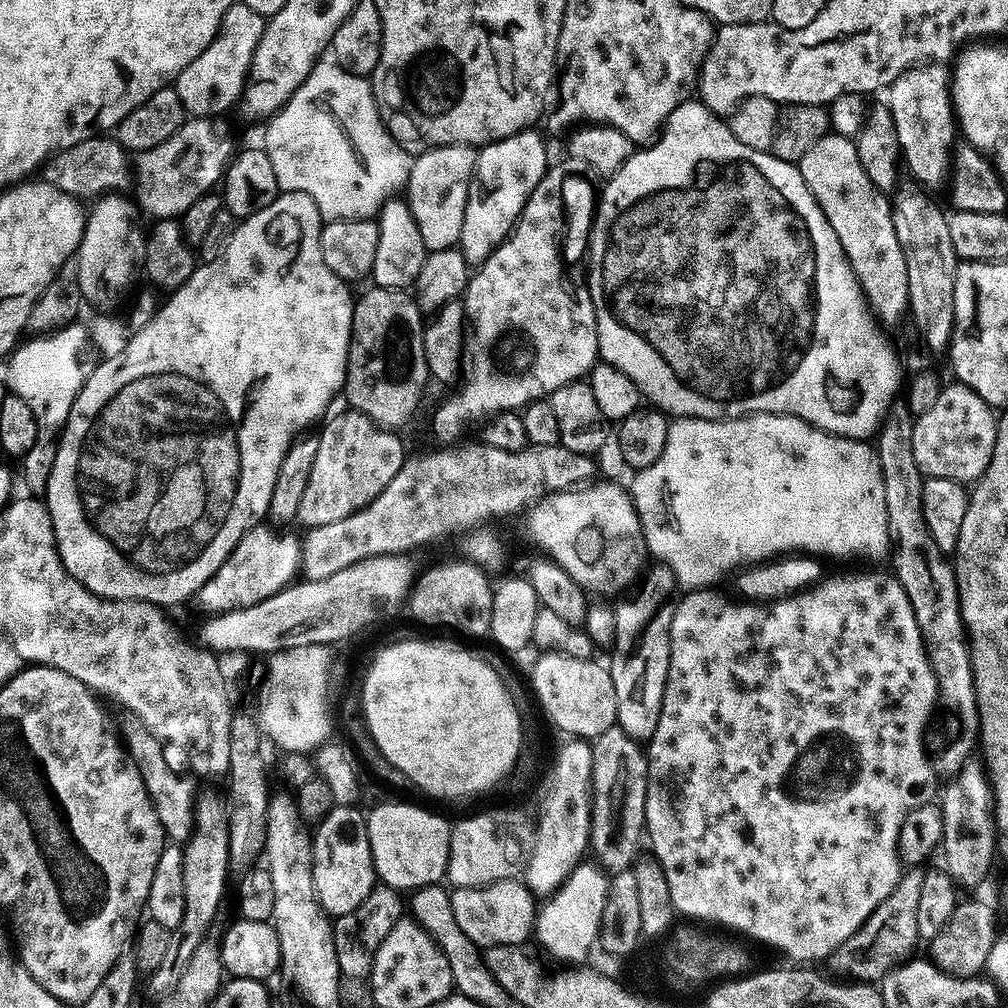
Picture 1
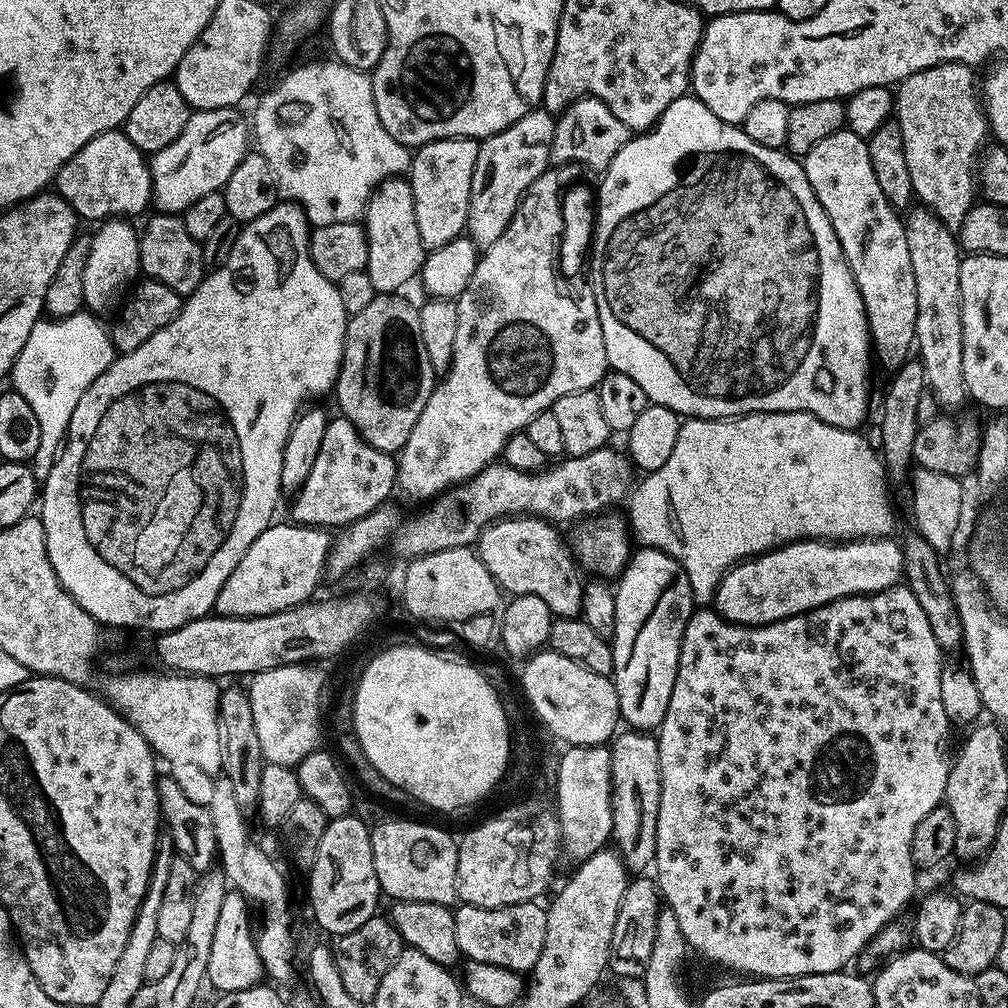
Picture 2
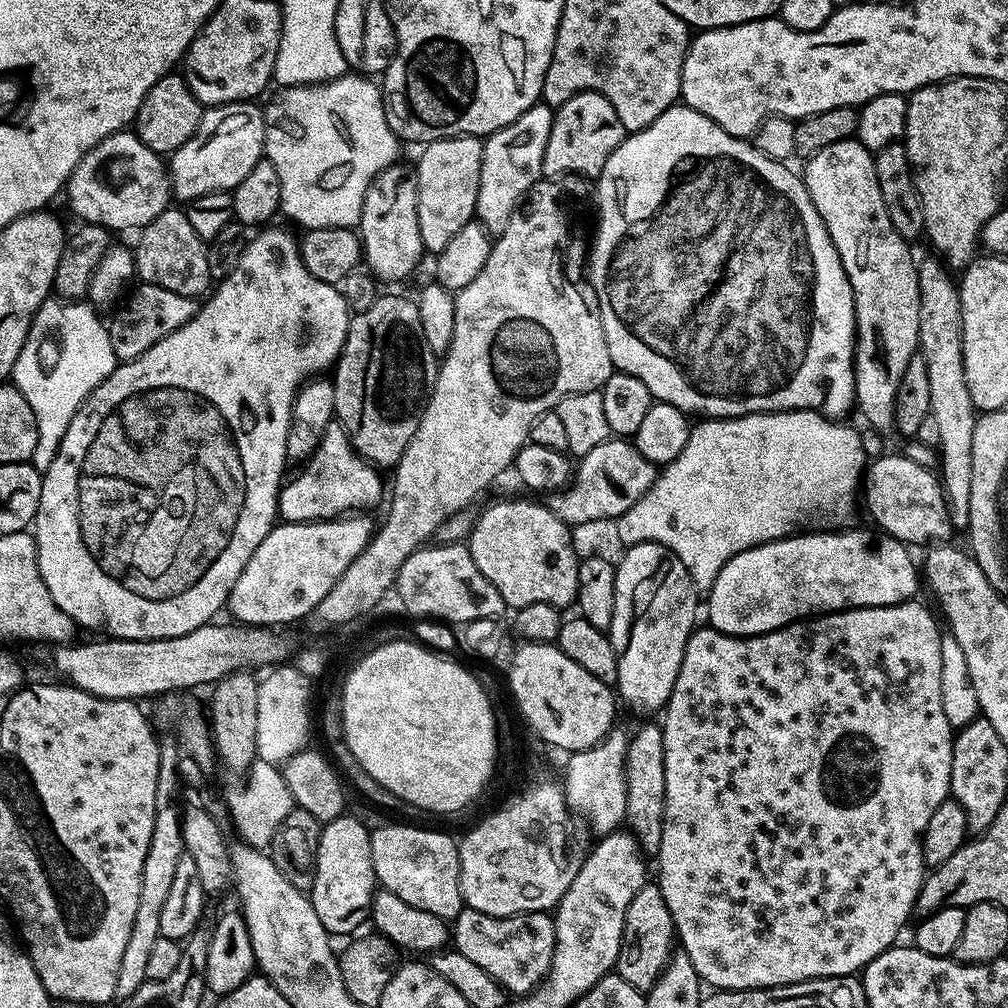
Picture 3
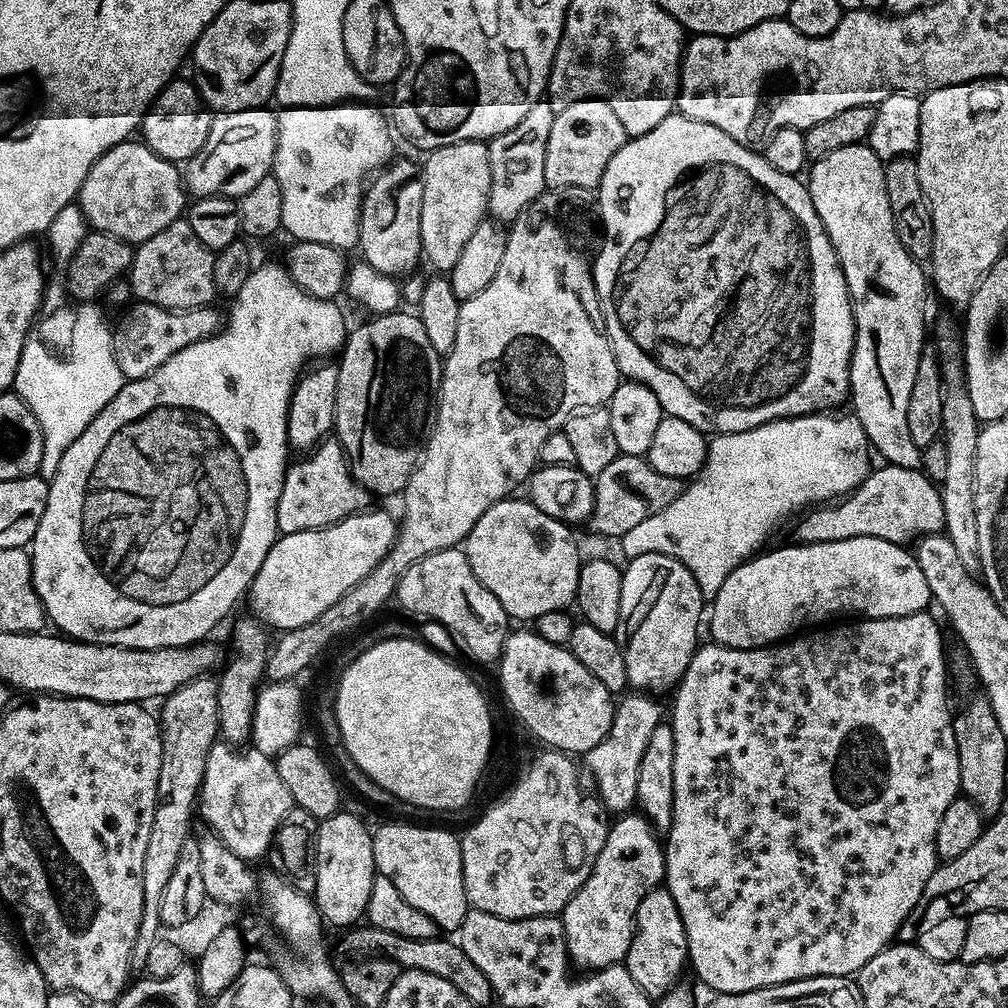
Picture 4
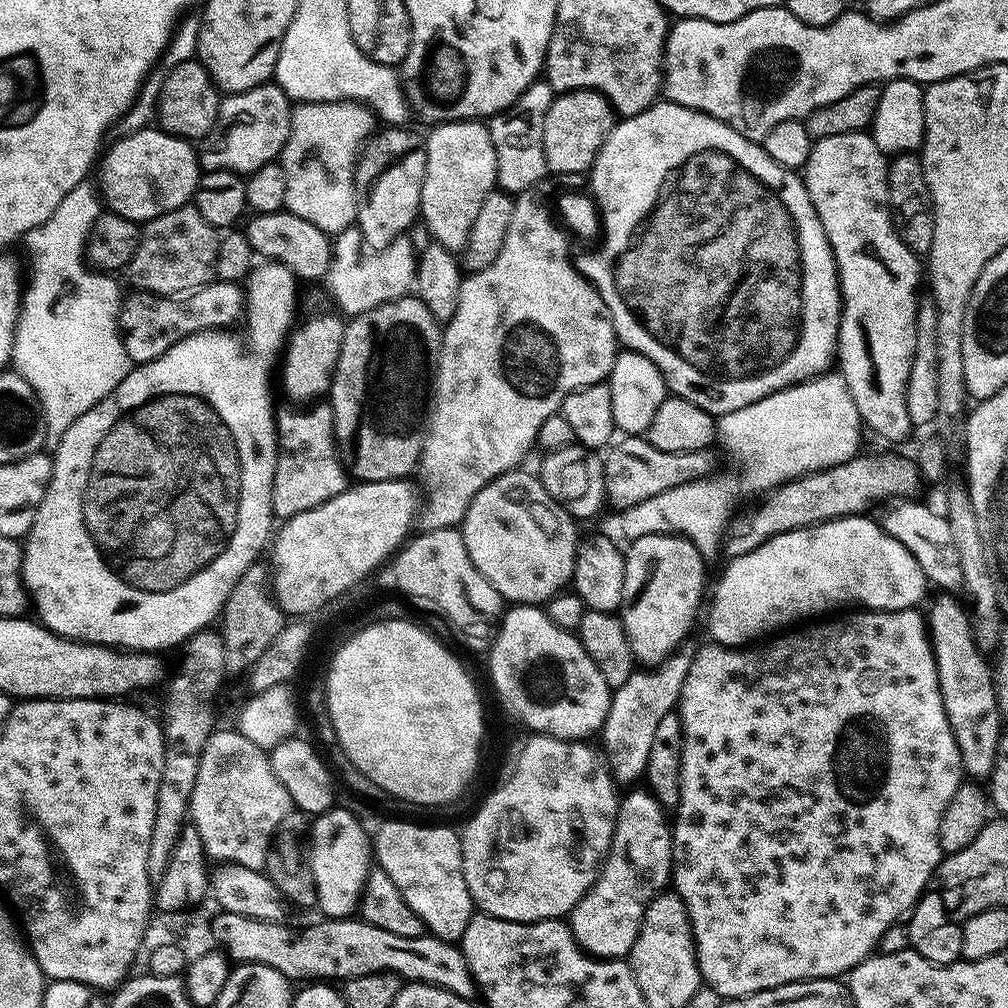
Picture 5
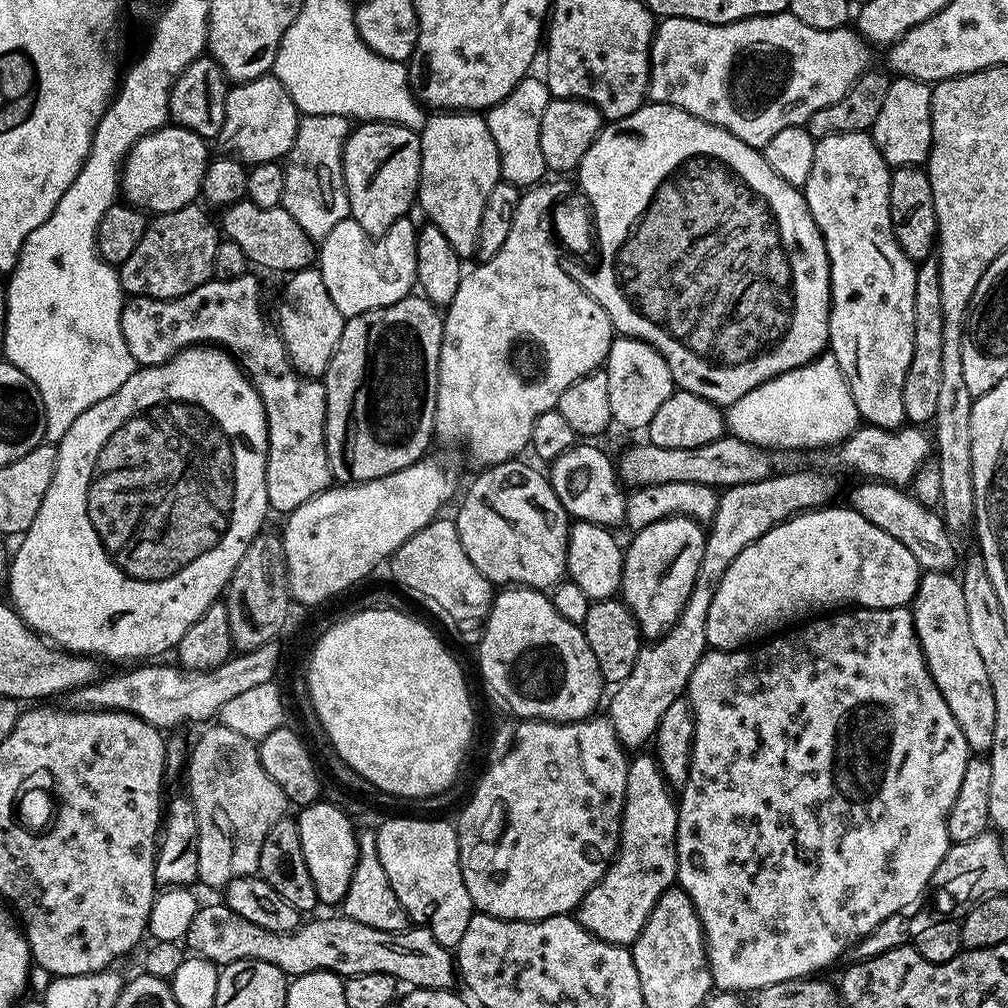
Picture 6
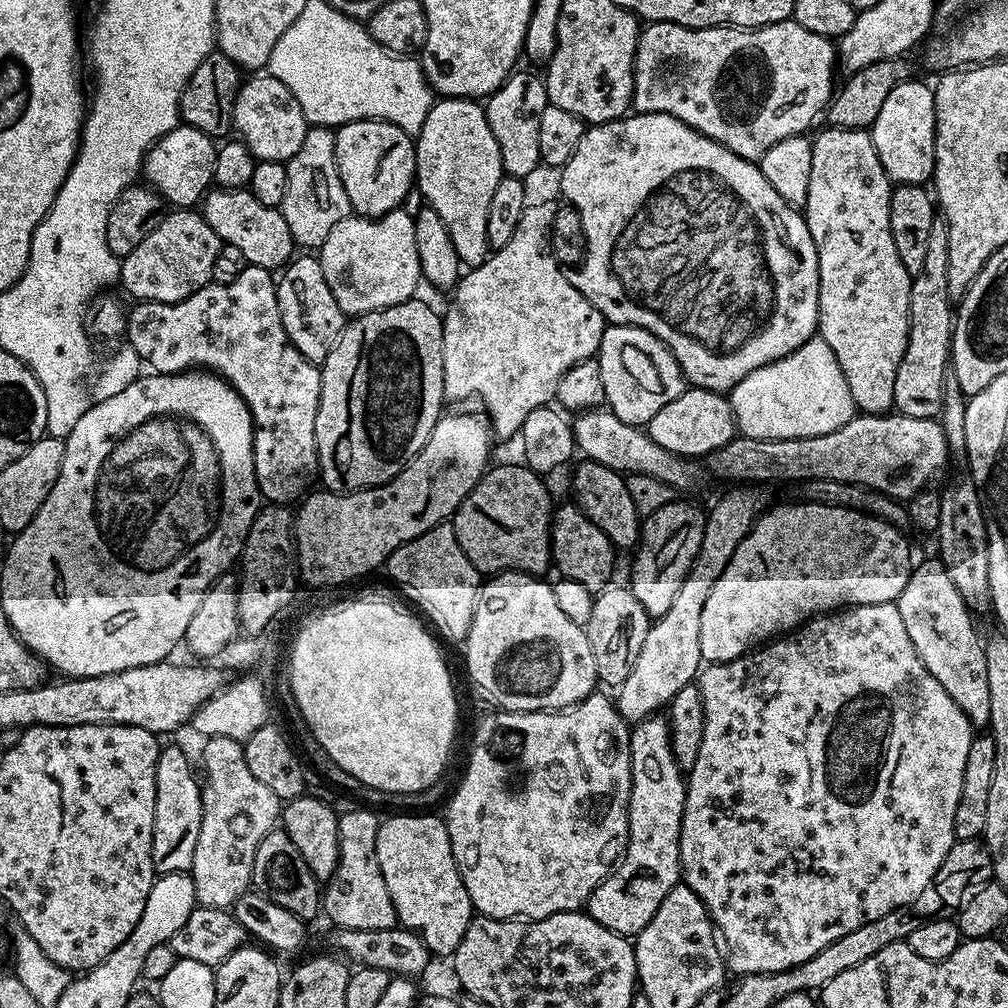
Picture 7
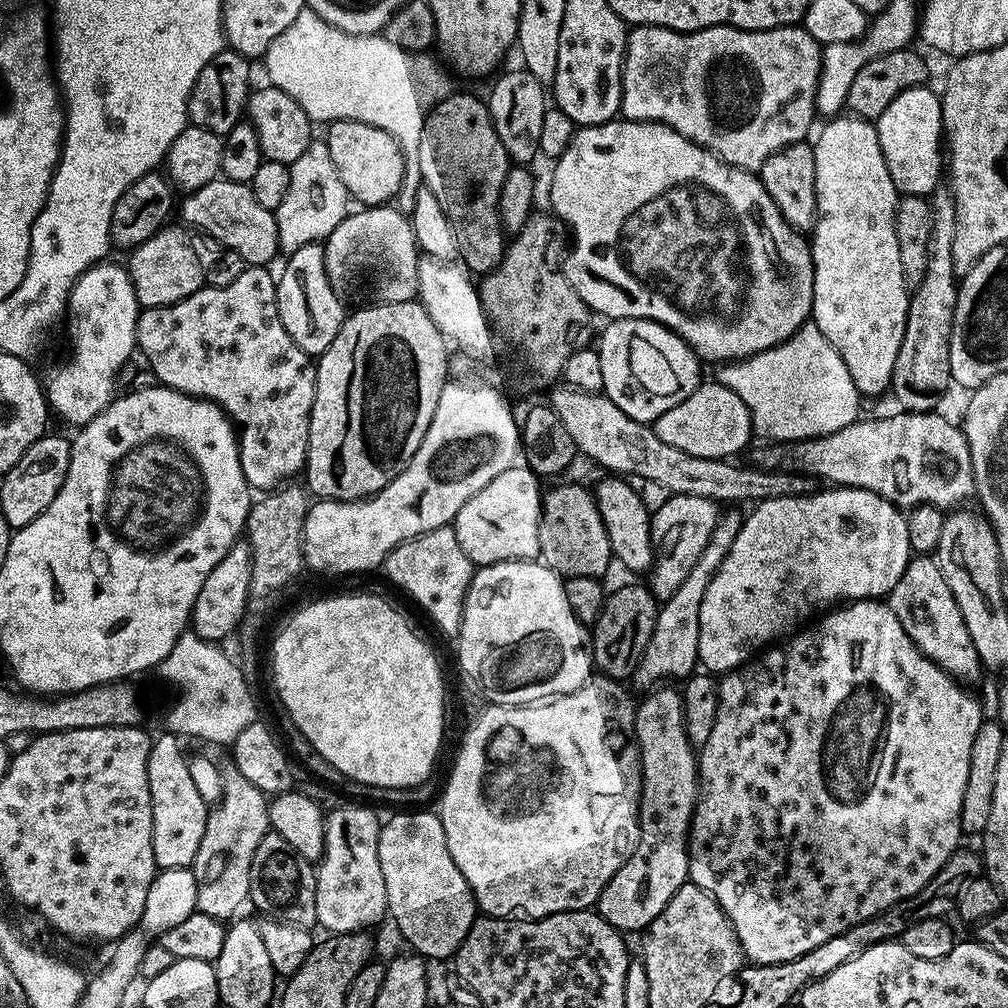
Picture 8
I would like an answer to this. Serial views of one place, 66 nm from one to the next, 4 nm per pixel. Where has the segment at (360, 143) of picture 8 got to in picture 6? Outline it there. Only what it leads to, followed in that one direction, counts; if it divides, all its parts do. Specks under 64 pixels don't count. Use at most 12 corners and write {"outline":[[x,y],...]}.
{"outline":[[419,139],[400,144],[372,176],[352,181],[372,156],[344,146],[350,216],[384,235],[418,200]]}

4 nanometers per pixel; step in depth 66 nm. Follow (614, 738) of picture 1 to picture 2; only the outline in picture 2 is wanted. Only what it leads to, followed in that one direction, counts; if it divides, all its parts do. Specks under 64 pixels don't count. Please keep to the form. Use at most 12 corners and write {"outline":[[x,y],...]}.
{"outline":[[658,739],[611,741],[611,843],[629,873],[656,858]]}

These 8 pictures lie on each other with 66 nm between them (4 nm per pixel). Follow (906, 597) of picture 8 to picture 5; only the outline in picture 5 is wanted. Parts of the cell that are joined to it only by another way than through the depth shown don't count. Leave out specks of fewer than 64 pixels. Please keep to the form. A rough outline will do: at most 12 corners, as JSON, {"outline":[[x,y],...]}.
{"outline":[[955,595],[926,623],[969,777],[1000,753],[994,672]]}

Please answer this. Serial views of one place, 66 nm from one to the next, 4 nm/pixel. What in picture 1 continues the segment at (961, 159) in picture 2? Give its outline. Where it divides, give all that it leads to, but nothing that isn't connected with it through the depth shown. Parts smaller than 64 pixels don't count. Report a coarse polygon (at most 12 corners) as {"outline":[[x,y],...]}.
{"outline":[[908,68],[886,89],[903,167],[933,190],[950,172],[950,72]]}

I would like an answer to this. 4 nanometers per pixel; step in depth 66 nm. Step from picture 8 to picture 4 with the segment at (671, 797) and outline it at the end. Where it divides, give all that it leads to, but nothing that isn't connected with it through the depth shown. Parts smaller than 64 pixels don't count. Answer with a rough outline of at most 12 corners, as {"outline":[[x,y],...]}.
{"outline":[[624,814],[562,913],[586,970],[619,965],[638,902],[664,878],[643,815]]}

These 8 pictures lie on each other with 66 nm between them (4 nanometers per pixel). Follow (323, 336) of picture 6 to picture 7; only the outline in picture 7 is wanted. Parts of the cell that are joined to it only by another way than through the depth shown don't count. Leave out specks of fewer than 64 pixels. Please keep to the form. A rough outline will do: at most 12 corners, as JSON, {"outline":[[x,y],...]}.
{"outline":[[300,255],[279,273],[282,326],[322,364],[346,315],[319,259]]}

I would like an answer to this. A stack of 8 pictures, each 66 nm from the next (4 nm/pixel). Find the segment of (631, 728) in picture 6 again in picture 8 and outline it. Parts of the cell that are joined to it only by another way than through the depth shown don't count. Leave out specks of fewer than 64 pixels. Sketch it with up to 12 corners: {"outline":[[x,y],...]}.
{"outline":[[721,511],[682,586],[659,605],[634,673],[651,689],[700,659],[698,614],[742,523]]}

